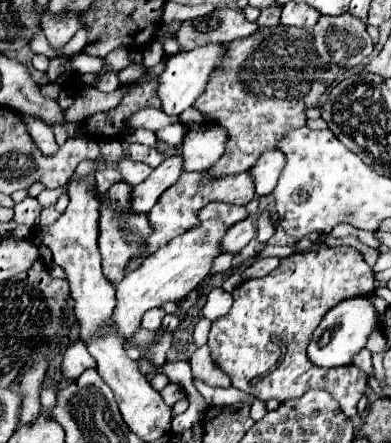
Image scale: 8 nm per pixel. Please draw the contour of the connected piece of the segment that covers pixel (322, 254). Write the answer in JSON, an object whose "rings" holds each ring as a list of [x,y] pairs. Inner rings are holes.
{"rings":[[[322,244],[316,250],[310,250],[310,252],[304,252],[304,254],[298,252],[298,254],[292,254],[290,258],[282,258],[280,266],[274,268],[270,274],[266,274],[264,278],[254,278],[254,280],[242,282],[232,292],[232,296],[234,296],[232,310],[226,316],[212,322],[212,330],[210,330],[210,336],[208,336],[208,348],[212,352],[212,360],[224,374],[230,376],[234,388],[250,392],[252,396],[256,396],[262,402],[266,402],[270,398],[276,398],[278,402],[286,402],[286,400],[302,396],[310,388],[320,388],[320,390],[326,390],[336,402],[340,402],[342,412],[352,418],[352,416],[356,416],[358,400],[364,396],[364,392],[368,388],[368,380],[366,380],[364,372],[360,368],[356,368],[356,366],[328,369],[312,366],[312,362],[308,362],[306,348],[308,348],[308,342],[312,338],[312,332],[316,330],[322,316],[332,306],[340,304],[346,298],[368,296],[368,294],[372,294],[372,290],[374,290],[374,274],[370,270],[370,266],[364,262],[364,256],[352,246],[330,248],[330,246]],[[272,336],[282,340],[282,344],[286,346],[286,356],[282,358],[282,362],[274,370],[270,370],[266,374],[266,378],[262,378],[256,386],[250,386],[248,382],[250,382],[252,376],[248,376],[248,372],[246,372],[246,352],[256,352],[260,342],[268,342]]]}

